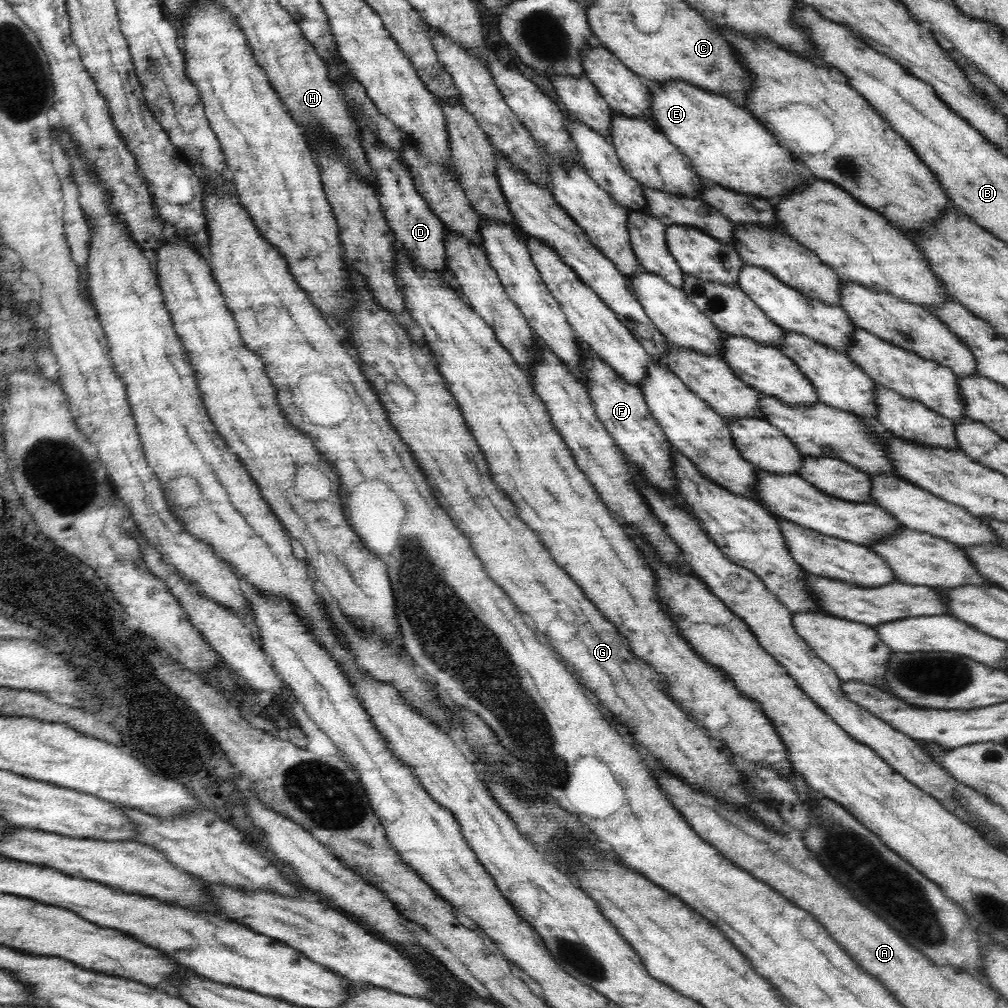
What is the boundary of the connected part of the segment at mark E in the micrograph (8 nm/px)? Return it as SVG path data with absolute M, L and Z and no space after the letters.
M648 83L648 87L651 89L654 126L689 158L696 175L704 182L773 203L776 199L789 197L797 191L794 185L788 185L791 183L788 172L795 160L792 152L784 149L773 136L773 130L766 129L746 108L732 103L724 96L698 89L688 83Z

